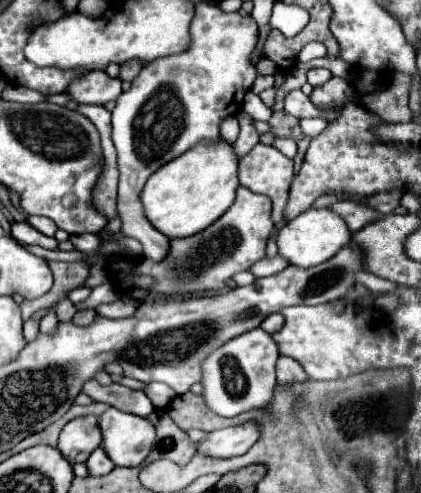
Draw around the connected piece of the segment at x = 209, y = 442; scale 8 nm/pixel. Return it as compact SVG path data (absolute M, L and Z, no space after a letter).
M248 422L236 428L212 430L202 442L198 442L196 452L212 458L234 458L248 452L248 448L258 440L256 424Z

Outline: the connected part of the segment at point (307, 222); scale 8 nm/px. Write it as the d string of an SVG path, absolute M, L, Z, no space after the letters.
M328 208L322 210L306 210L294 220L290 220L282 230L276 234L276 244L278 244L278 254L288 260L288 264L298 266L298 268L312 268L318 266L326 260L330 260L346 242L350 242L350 230L344 226L342 218L338 214L330 212Z

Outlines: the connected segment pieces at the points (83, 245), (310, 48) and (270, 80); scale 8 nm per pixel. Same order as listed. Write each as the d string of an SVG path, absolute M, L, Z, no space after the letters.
M80 234L80 236L70 236L70 242L80 252L94 252L102 240L96 234Z
M311 42L307 44L298 54L297 60L299 62L307 63L310 60L325 57L327 49L320 42Z
M259 75L255 79L251 91L259 95L264 90L271 88L274 85L274 82L275 79L272 75L265 75L265 76Z

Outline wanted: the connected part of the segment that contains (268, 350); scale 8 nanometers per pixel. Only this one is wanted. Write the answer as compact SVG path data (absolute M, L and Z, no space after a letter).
M262 328L248 330L238 338L228 340L226 344L212 350L202 360L202 398L206 406L224 416L232 418L248 410L266 410L274 398L276 374L274 366L278 360L276 342Z

